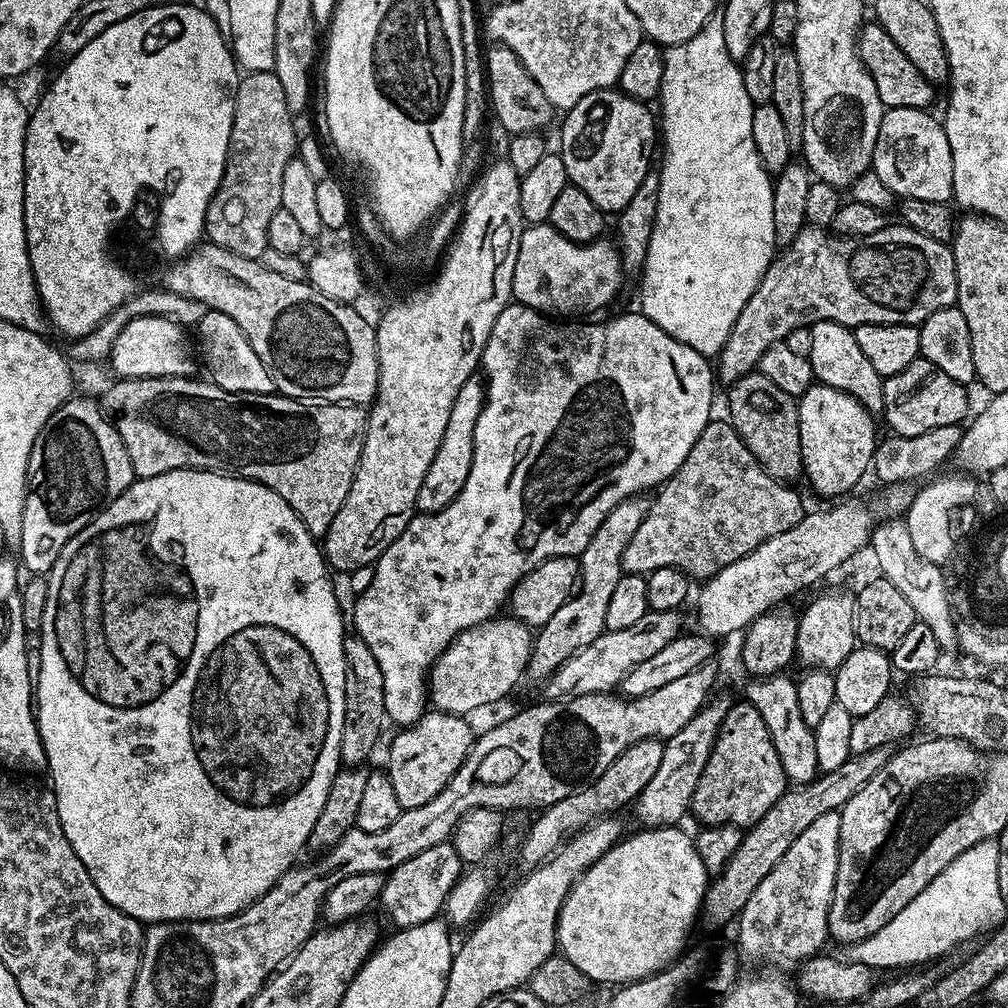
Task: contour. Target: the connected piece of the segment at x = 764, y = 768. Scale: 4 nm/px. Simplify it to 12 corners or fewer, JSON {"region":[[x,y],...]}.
{"region":[[733,703],[691,815],[747,830],[785,790],[770,730]]}

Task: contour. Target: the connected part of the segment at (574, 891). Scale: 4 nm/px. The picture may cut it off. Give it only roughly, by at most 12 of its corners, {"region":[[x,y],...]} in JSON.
{"region":[[680,826],[581,872],[556,943],[589,981],[676,963],[710,874]]}

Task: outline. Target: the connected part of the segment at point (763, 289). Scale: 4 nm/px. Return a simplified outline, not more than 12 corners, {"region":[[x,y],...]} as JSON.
{"region":[[803,228],[715,361],[731,386],[829,320],[919,326],[953,307],[951,247]]}

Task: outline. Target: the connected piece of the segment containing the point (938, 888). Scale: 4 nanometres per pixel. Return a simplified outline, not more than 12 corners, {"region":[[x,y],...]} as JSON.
{"region":[[1000,841],[958,854],[854,964],[908,970],[1005,919]]}

